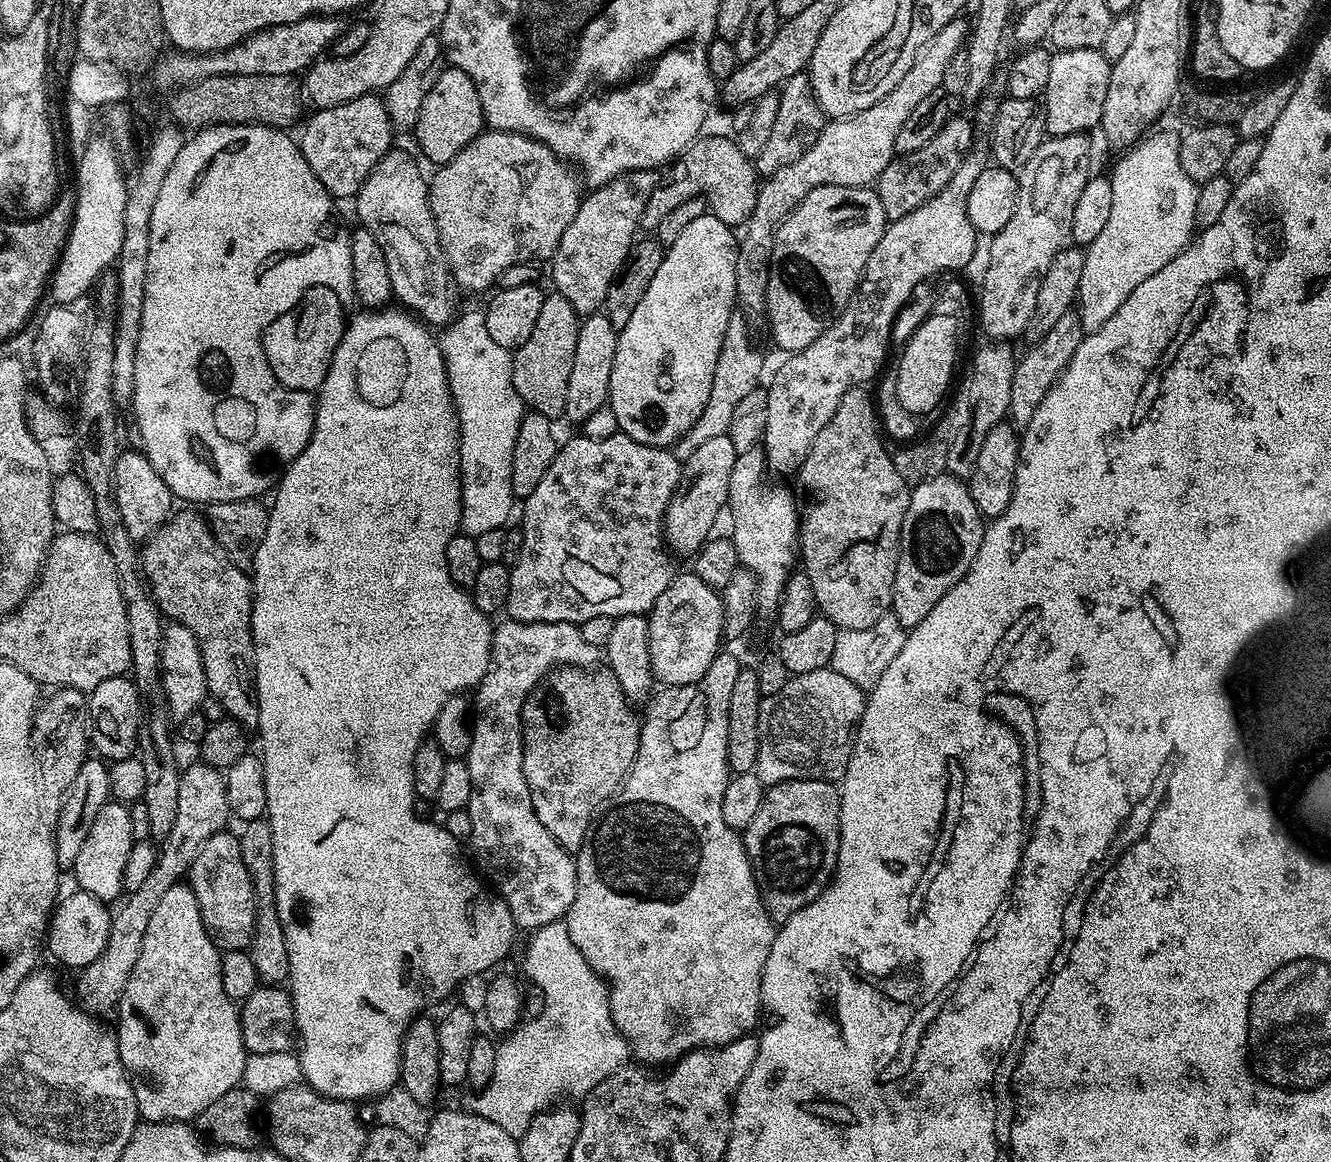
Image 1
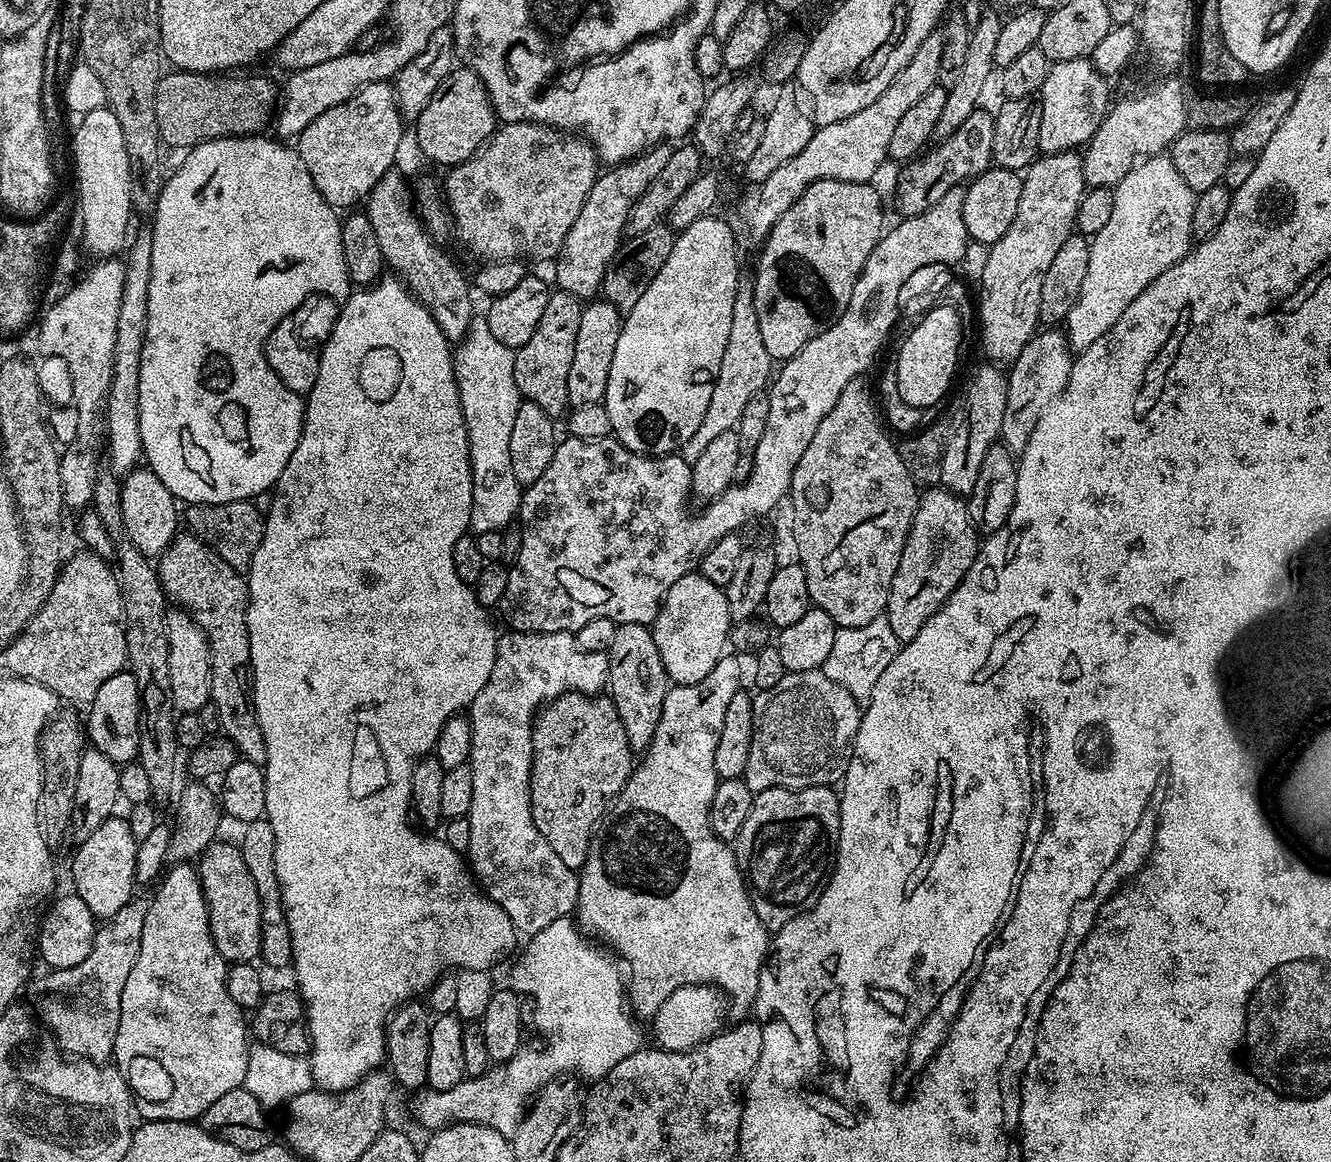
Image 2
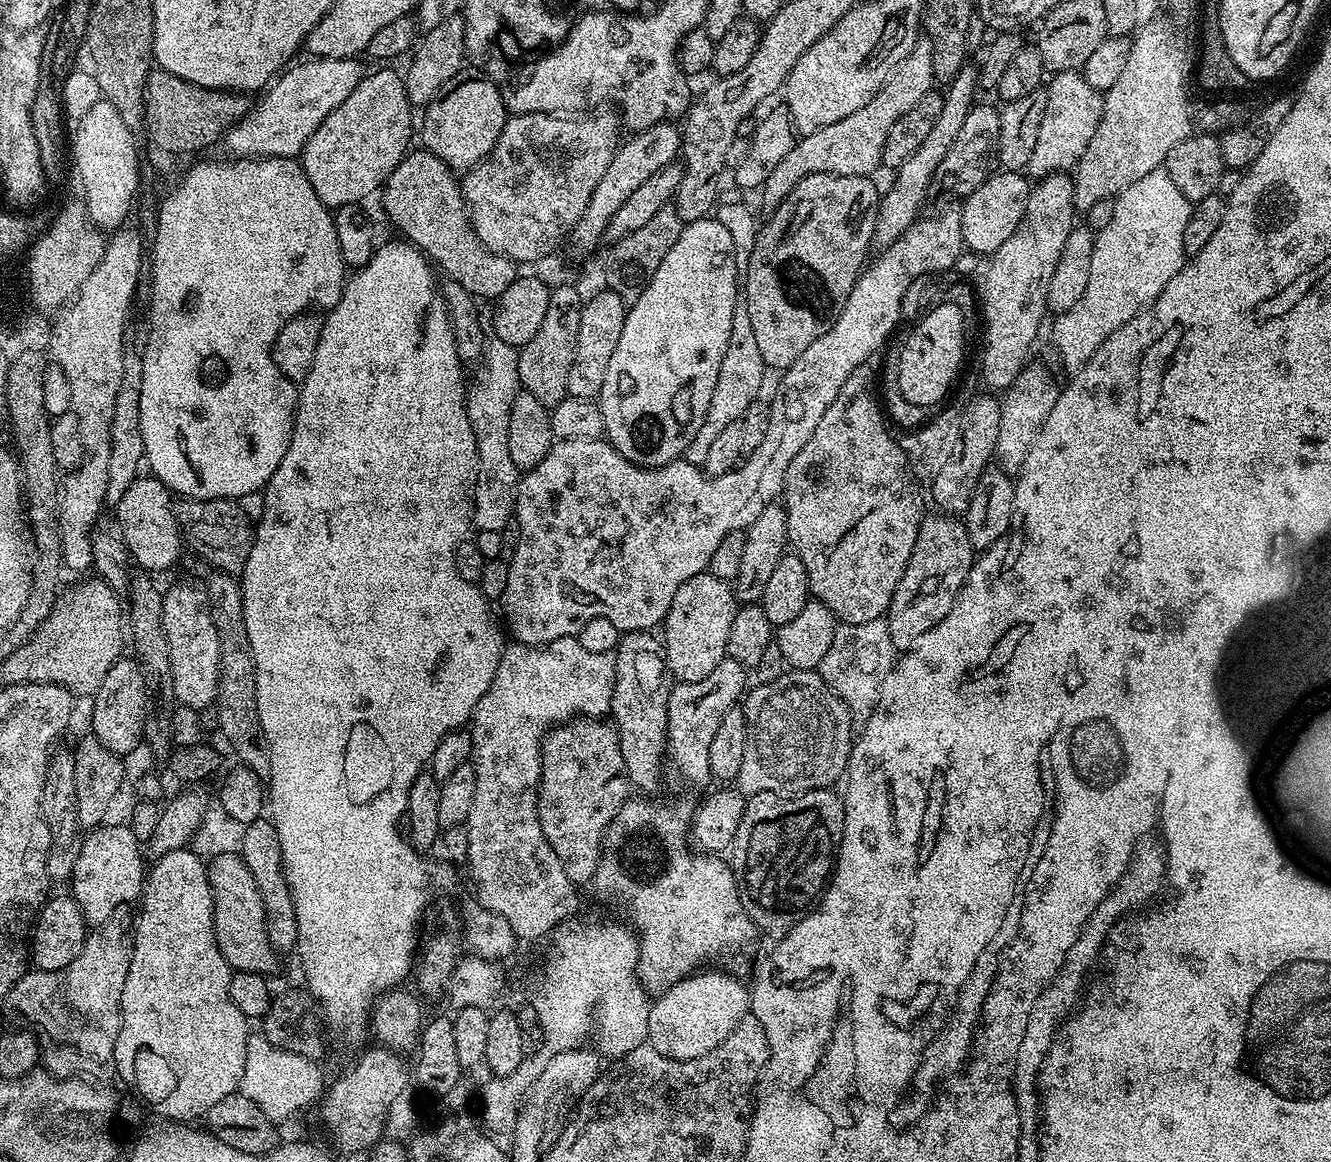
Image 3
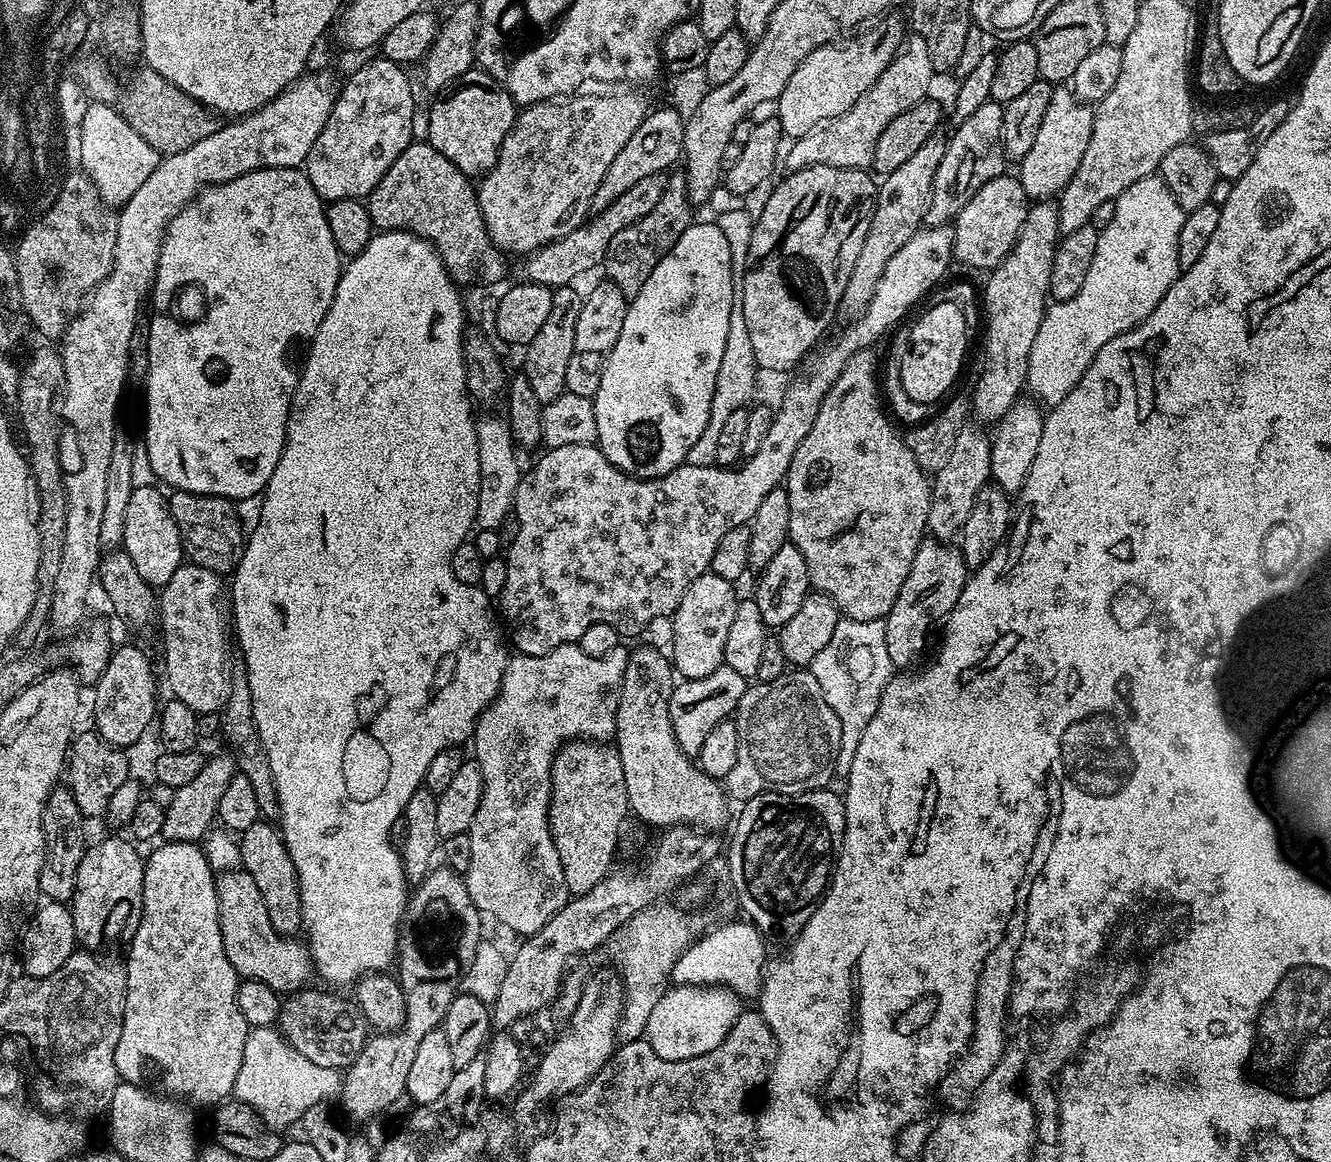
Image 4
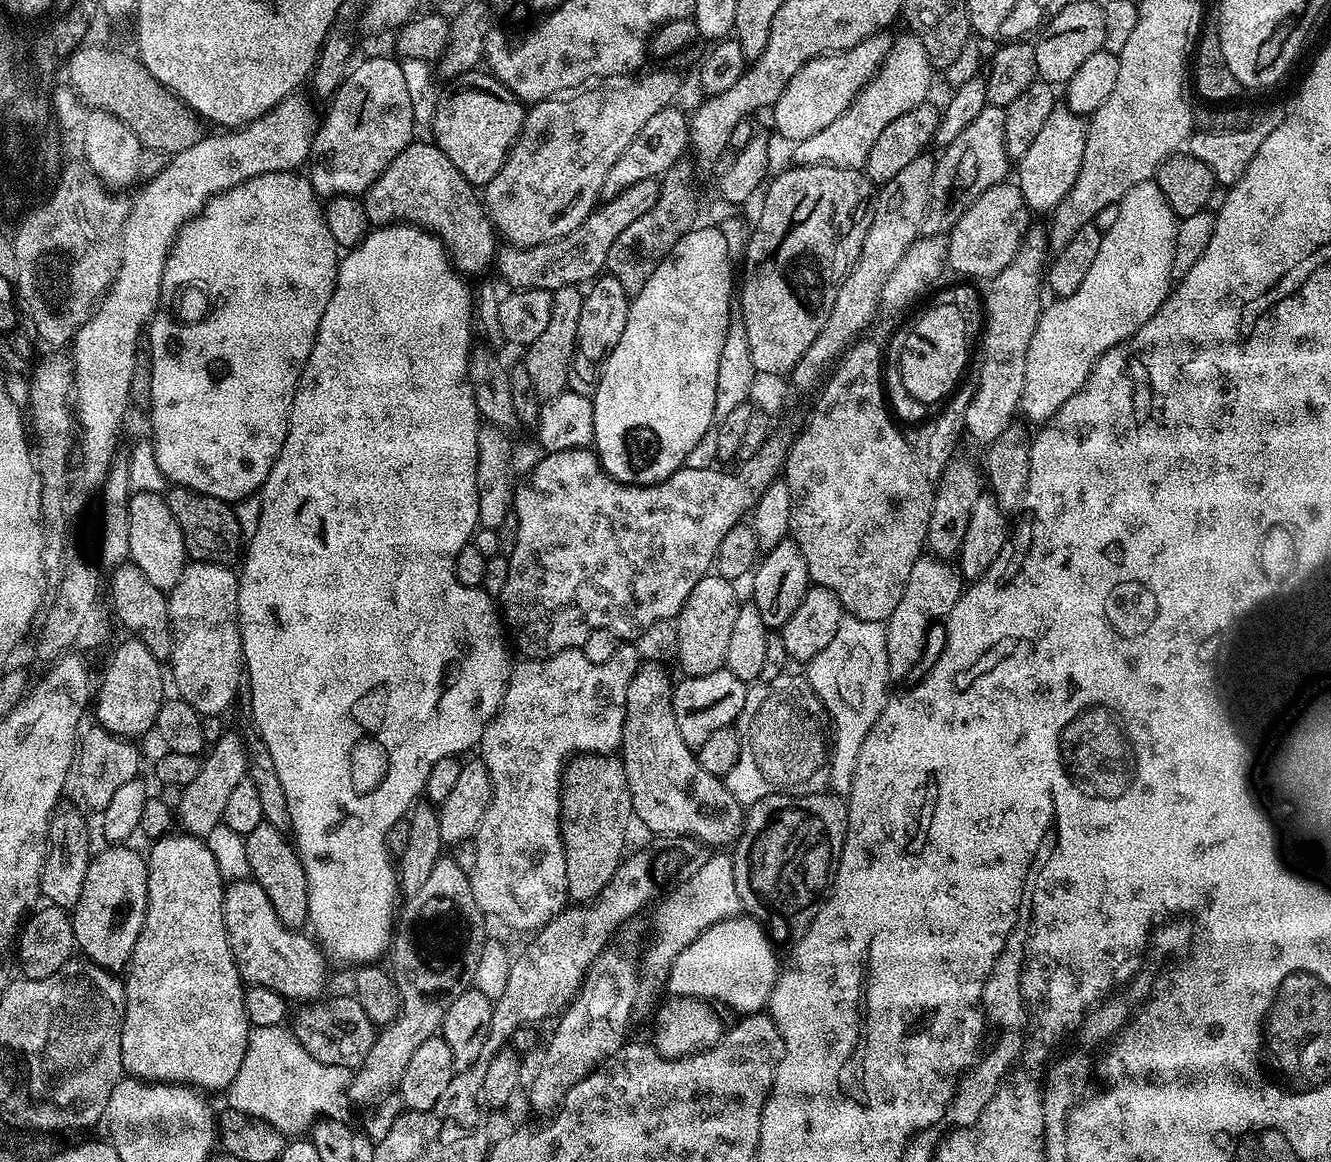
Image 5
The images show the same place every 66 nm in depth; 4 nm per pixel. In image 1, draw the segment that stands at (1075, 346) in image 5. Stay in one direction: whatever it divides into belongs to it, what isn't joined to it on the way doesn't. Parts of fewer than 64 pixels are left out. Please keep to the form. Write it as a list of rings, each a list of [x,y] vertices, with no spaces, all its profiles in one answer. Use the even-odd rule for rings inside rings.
[[[1153,131],[1141,139],[1134,147],[1125,151],[1116,169],[1110,172],[1114,203],[1110,205],[1110,218],[1102,234],[1094,238],[1094,242],[1087,245],[1084,252],[1084,265],[1080,279],[1078,293],[1078,311],[1080,313],[1080,327],[1085,333],[1098,330],[1130,294],[1134,294],[1134,286],[1141,284],[1150,274],[1158,274],[1170,258],[1177,256],[1183,248],[1187,248],[1194,239],[1197,231],[1195,222],[1195,207],[1199,194],[1199,187],[1192,181],[1190,174],[1182,170],[1180,161],[1180,136],[1172,132]]]

